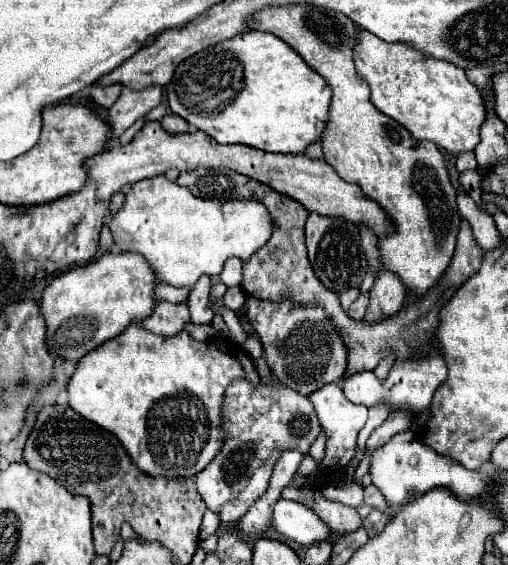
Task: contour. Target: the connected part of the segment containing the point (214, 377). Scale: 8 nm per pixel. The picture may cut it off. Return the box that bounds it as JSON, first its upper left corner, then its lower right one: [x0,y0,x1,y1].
[68,322,258,476]

